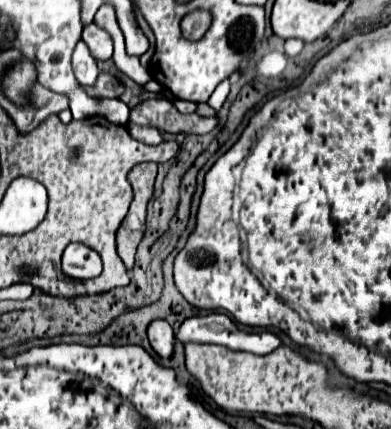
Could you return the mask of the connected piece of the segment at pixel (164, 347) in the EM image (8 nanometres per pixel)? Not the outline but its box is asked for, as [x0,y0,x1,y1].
[148,319,174,359]

